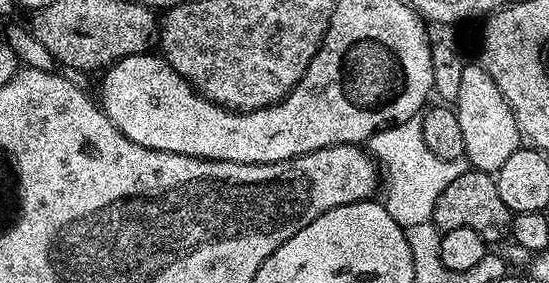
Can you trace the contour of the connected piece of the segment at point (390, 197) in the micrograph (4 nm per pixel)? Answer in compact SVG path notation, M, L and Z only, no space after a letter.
M408 119L405 123L377 131L368 139L367 150L383 172L383 202L387 213L391 213L393 220L403 228L430 222L435 201L439 201L443 189L447 189L447 185L451 185L455 177L467 170L465 159L439 161L439 157L435 157L435 153L427 149L417 119Z

